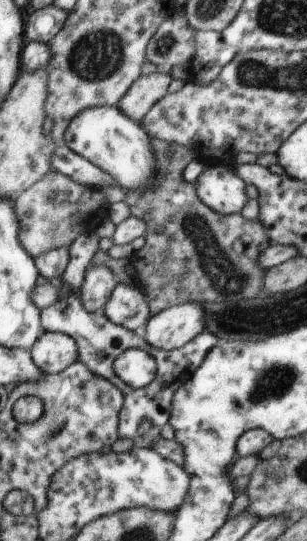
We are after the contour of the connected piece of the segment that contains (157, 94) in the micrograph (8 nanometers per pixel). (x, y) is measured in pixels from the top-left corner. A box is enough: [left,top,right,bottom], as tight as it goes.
[116,71,172,123]

